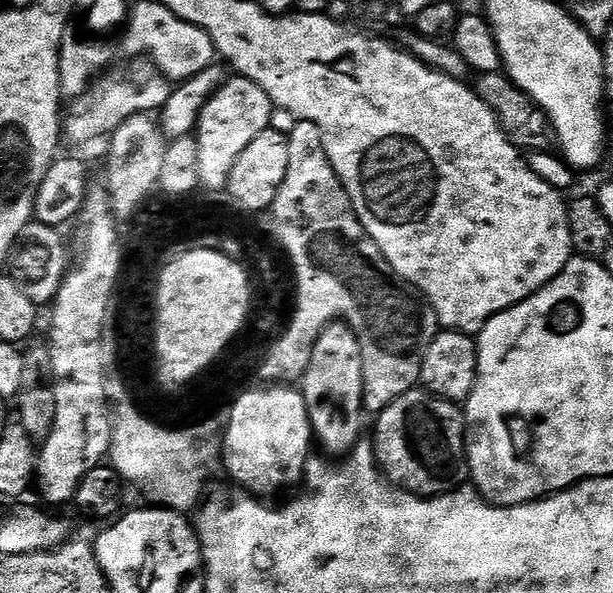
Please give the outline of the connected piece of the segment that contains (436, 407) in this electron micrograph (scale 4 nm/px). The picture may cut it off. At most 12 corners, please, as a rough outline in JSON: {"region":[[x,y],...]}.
{"region":[[418,386],[376,413],[381,475],[413,496],[470,479],[465,413]]}

